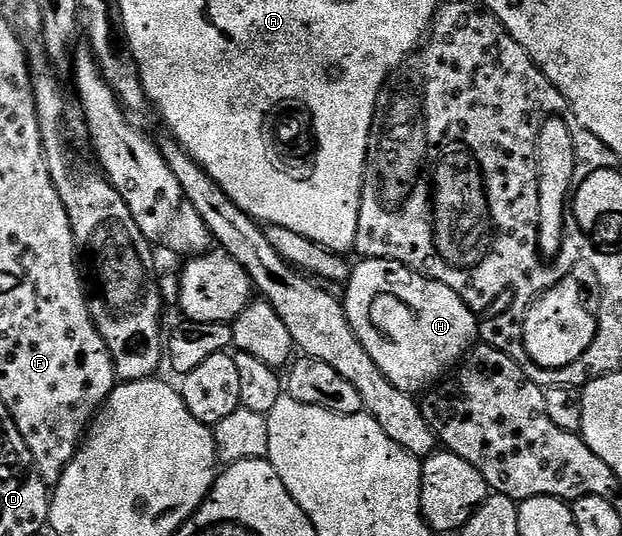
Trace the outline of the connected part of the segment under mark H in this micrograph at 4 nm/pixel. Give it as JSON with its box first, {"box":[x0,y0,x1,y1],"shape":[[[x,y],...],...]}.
{"box":[343,258,478,396],"shape":[[[367,258],[358,263],[352,269],[349,281],[344,283],[343,301],[347,320],[355,336],[359,336],[359,344],[367,348],[371,360],[379,364],[379,372],[383,372],[383,376],[387,376],[395,388],[414,396],[428,391],[434,384],[440,383],[478,341],[478,315],[454,290],[447,288],[447,284],[439,284],[434,278],[427,278],[402,262]]]}

